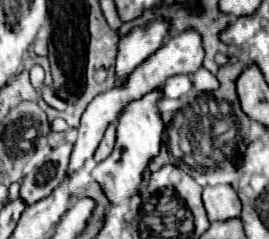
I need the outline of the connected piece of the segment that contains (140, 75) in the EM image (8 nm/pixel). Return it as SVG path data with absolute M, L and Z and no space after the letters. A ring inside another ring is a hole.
M187 30L187 32L181 32L173 38L169 38L159 50L155 50L145 62L141 62L123 82L117 82L111 90L107 92L101 92L93 98L93 102L85 108L83 112L83 118L81 118L81 126L79 126L79 136L77 136L77 144L71 152L71 162L69 162L69 174L77 172L83 162L95 154L107 126L111 122L115 122L121 112L133 102L133 100L139 100L143 98L145 94L157 90L159 86L163 86L163 82L171 76L177 76L177 74L187 74L191 76L193 72L197 72L201 68L201 62L203 62L203 46L201 46L201 36L195 32L195 30Z

